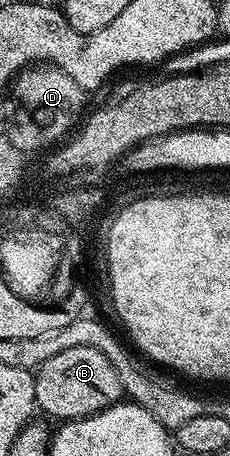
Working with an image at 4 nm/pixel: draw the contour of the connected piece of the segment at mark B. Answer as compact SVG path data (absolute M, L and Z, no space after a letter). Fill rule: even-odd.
M71 347L54 353L35 372L36 405L56 421L84 419L106 410L125 398L124 386L110 361L93 347Z

